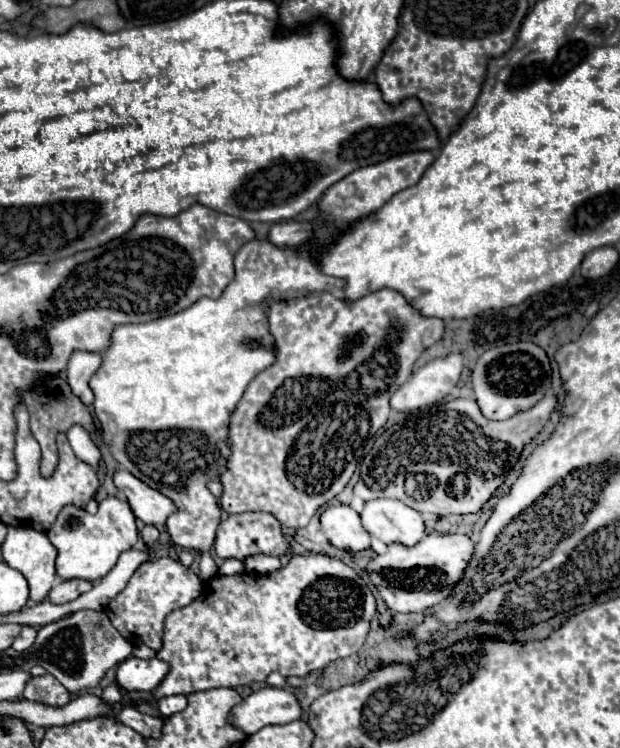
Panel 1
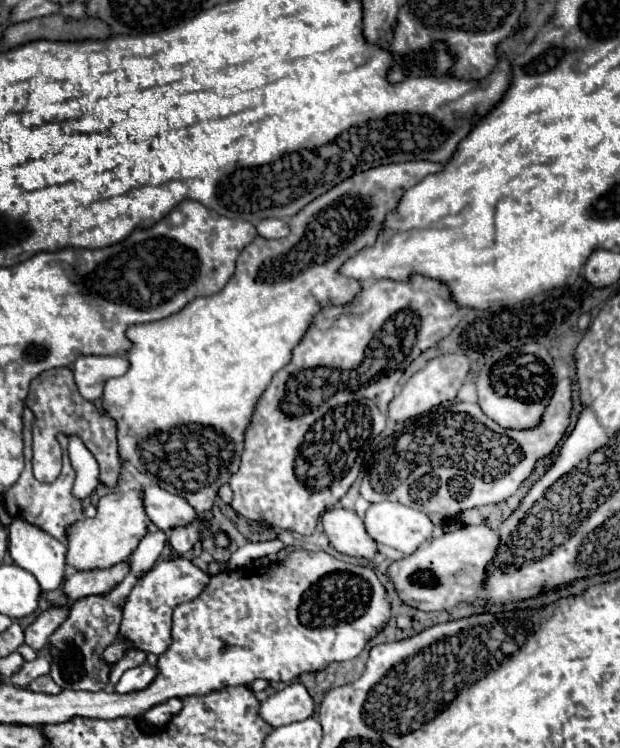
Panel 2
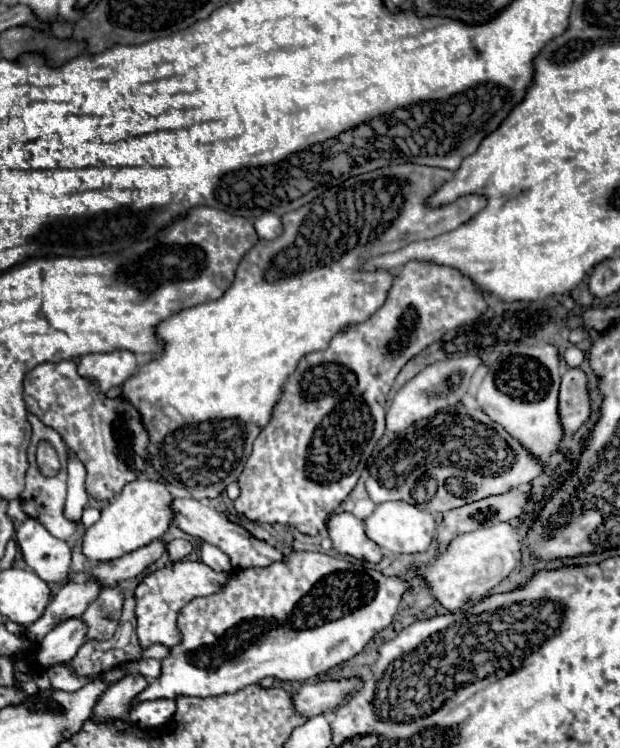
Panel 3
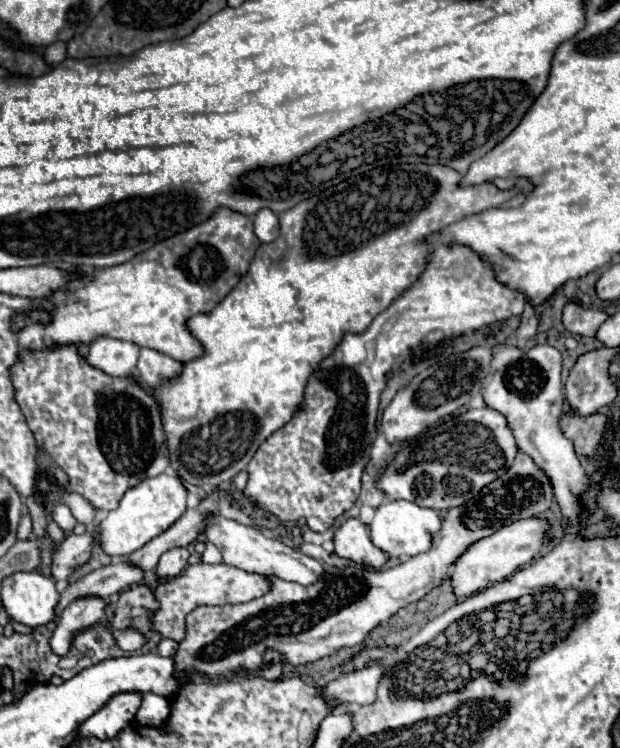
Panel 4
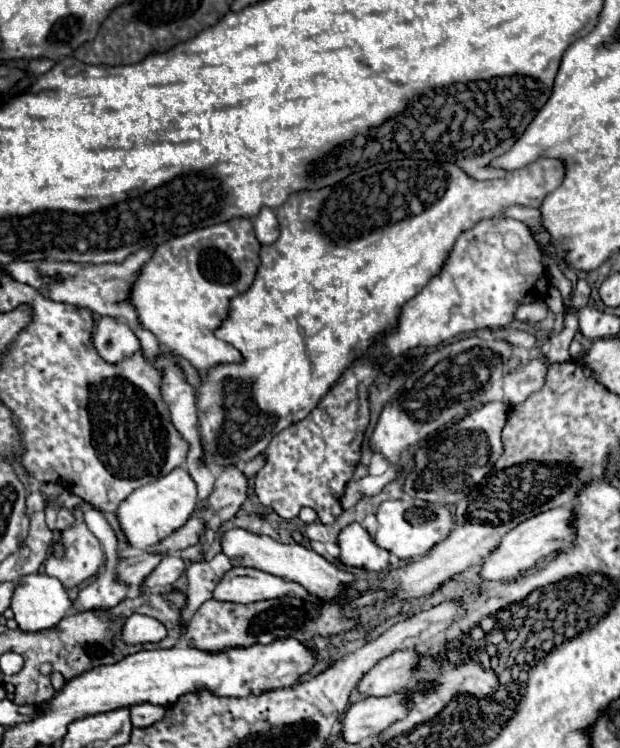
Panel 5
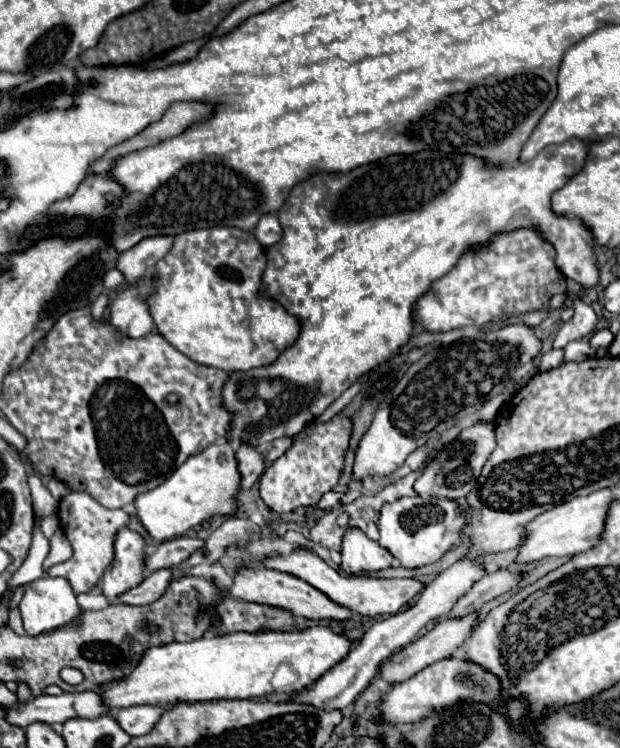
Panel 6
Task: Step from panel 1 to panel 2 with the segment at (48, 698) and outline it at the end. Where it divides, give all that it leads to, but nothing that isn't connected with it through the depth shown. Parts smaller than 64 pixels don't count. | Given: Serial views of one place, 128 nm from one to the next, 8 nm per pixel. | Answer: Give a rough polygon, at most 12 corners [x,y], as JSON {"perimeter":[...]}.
{"perimeter":[[38,676],[28,688],[44,694],[62,690],[50,676]]}

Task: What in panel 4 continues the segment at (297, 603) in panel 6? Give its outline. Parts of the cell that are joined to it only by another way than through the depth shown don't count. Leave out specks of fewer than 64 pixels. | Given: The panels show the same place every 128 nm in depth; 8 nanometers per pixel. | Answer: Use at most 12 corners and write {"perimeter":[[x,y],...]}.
{"perimeter":[[194,564],[154,590],[154,628],[180,642],[202,604],[264,596],[270,578],[228,564]]}

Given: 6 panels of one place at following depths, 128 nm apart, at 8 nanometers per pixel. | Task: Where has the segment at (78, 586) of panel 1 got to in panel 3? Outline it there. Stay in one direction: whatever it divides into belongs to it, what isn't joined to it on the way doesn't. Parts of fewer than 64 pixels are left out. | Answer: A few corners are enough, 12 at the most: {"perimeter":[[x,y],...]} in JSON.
{"perimeter":[[158,538],[130,554],[94,566],[102,586],[136,578],[164,552]]}

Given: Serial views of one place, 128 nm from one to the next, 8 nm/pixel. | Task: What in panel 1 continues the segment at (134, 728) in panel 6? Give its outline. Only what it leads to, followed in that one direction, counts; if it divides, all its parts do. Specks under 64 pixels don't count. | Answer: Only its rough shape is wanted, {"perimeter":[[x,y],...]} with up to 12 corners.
{"perimeter":[[168,696],[158,702],[162,718],[186,708],[186,696]]}

